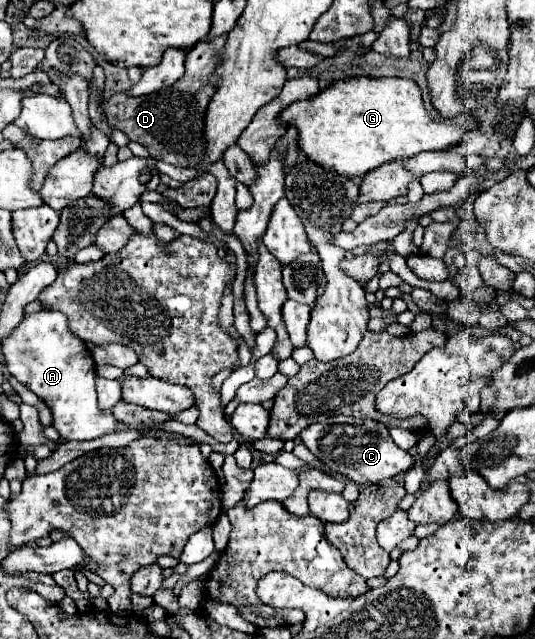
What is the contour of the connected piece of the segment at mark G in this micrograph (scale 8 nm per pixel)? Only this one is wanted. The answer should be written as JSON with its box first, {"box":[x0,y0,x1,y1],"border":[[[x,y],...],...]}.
{"box":[281,76,477,178],"border":[[[363,76],[333,82],[315,96],[289,104],[281,112],[281,120],[285,126],[297,128],[297,146],[311,162],[347,178],[365,176],[385,162],[419,152],[447,150],[463,142],[467,130],[477,128],[475,120],[433,122],[413,80]]]}

